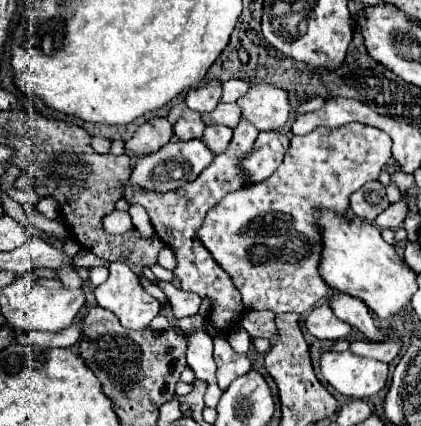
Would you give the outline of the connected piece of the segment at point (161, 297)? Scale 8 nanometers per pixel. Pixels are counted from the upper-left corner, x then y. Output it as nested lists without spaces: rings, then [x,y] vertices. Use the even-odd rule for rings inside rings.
[[[138,275],[138,277],[140,277],[140,283],[142,283],[142,287],[144,287],[144,289],[146,289],[150,295],[154,295],[154,297],[156,297],[156,299],[158,299],[162,305],[168,301],[168,299],[166,299],[166,295],[162,293],[162,289],[160,289],[160,287],[152,285],[152,283],[150,283],[150,281],[148,281],[144,275]]]

